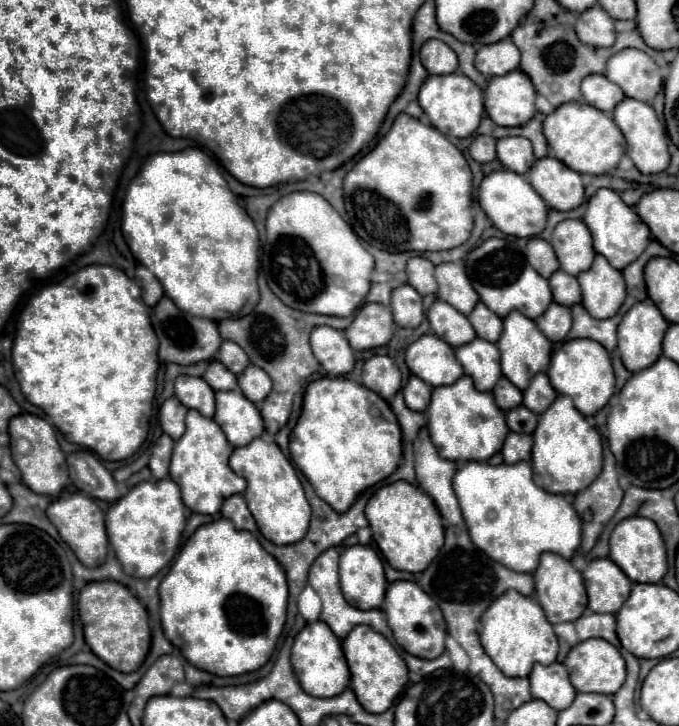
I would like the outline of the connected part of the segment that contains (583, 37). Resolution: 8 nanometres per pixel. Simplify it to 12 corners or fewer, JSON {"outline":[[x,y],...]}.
{"outline":[[601,6],[579,14],[583,44],[611,46],[615,20]]}

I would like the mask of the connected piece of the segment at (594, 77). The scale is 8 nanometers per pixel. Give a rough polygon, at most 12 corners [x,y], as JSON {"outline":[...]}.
{"outline":[[603,74],[581,82],[587,104],[601,112],[625,98],[621,88]]}

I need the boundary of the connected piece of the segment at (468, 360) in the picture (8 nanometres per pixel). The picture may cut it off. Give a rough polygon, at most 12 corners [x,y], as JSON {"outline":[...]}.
{"outline":[[475,338],[457,360],[477,390],[489,392],[501,378],[499,350]]}

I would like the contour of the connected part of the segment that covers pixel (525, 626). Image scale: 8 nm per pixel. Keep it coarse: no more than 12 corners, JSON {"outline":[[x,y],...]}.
{"outline":[[515,590],[481,616],[481,646],[511,678],[559,652],[541,606]]}

